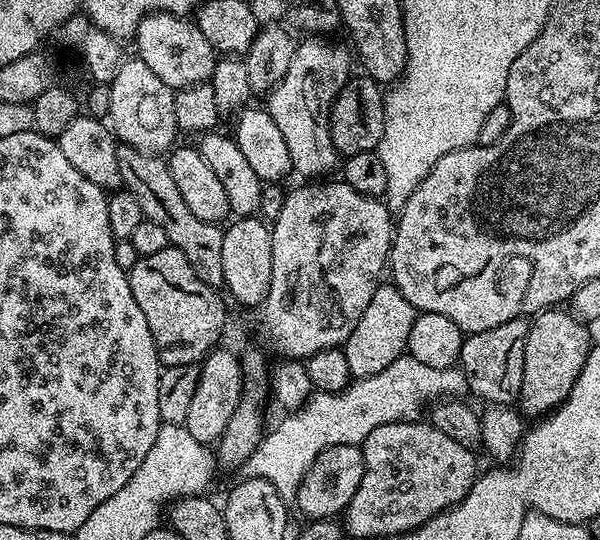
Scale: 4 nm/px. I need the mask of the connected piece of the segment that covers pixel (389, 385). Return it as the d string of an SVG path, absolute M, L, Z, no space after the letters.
M407 353L403 354L391 361L387 369L379 369L379 373L371 377L350 382L343 391L318 391L310 395L298 411L286 414L285 420L274 431L266 430L262 434L247 464L248 478L269 479L286 501L296 500L301 478L317 460L319 453L335 445L360 445L364 443L367 433L371 433L371 429L379 429L379 425L384 423L416 420L417 410L421 406L424 408L430 401L442 397L464 396L468 389L460 366L440 371L431 369L431 365L422 365Z

